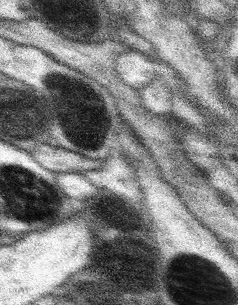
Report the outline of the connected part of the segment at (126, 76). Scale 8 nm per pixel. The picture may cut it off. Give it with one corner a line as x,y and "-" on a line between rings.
126,50
122,52
116,62
116,72
120,76
120,80
132,88
136,88
138,92
142,88
146,88
154,78
156,78
156,66
148,56
142,56
138,50

